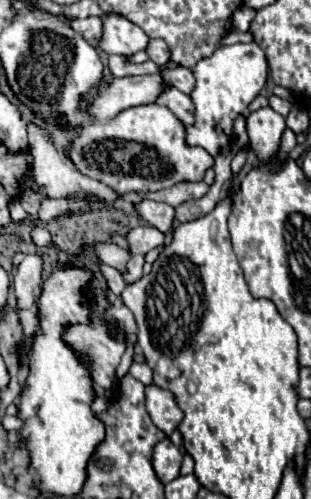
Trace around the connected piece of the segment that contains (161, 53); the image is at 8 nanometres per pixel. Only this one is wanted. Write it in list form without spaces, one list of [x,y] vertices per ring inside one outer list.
[[[154,38],[148,42],[148,48],[146,48],[146,54],[150,60],[154,60],[158,66],[166,66],[170,62],[170,52],[168,52],[168,46],[164,44],[164,40],[160,38]]]

